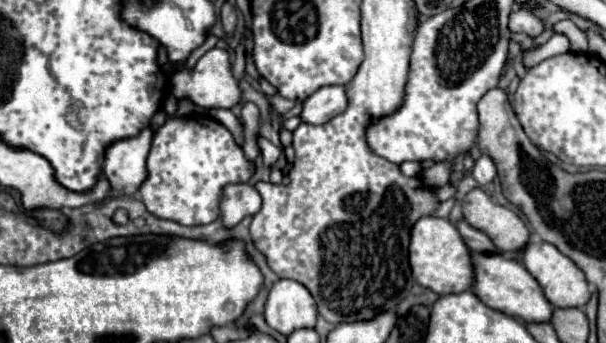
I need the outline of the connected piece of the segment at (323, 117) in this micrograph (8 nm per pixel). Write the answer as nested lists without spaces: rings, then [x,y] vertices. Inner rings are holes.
[[[346,85],[320,87],[314,95],[304,101],[302,121],[312,125],[322,125],[334,115],[340,115],[346,109]]]

